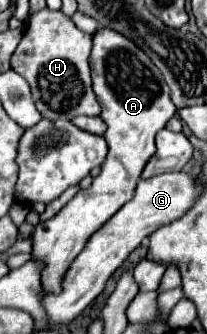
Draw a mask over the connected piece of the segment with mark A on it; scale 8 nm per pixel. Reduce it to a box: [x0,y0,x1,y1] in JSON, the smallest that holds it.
[32,28,176,292]

